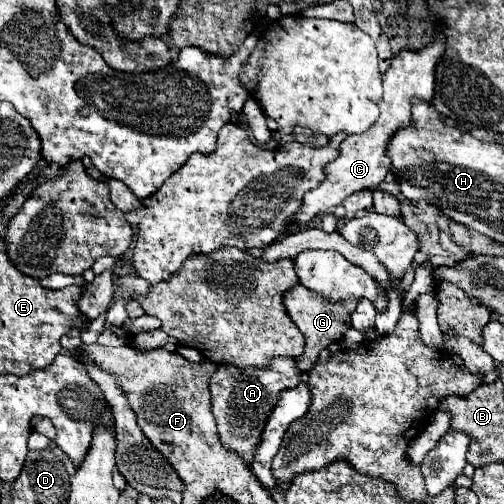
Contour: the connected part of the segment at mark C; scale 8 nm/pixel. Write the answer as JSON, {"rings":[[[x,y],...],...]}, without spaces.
{"rings":[[[439,32],[435,42],[411,52],[411,50],[403,50],[399,52],[393,60],[389,70],[383,74],[383,96],[381,96],[381,116],[379,120],[363,134],[357,136],[347,136],[341,146],[339,146],[339,156],[333,162],[327,162],[325,166],[325,180],[315,188],[309,190],[303,196],[303,204],[301,210],[297,212],[297,216],[293,216],[293,220],[289,220],[289,226],[297,224],[297,226],[307,226],[315,216],[327,212],[329,208],[335,208],[343,202],[343,198],[347,198],[349,194],[361,192],[361,190],[373,190],[377,188],[383,178],[387,176],[391,162],[385,154],[387,144],[391,140],[391,136],[395,134],[397,128],[411,124],[411,98],[417,96],[421,100],[433,102],[433,86],[435,86],[435,66],[441,58],[445,50],[445,38]]]}

